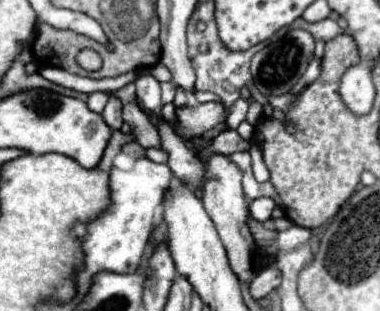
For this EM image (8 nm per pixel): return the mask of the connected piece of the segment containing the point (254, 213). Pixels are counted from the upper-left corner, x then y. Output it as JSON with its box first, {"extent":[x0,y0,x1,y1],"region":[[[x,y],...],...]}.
{"extent":[248,197,274,221],"region":[[[260,197],[260,199],[254,199],[250,205],[248,205],[248,211],[250,211],[250,217],[256,219],[256,221],[266,221],[270,219],[270,213],[274,209],[274,201],[268,199],[268,197]]]}

